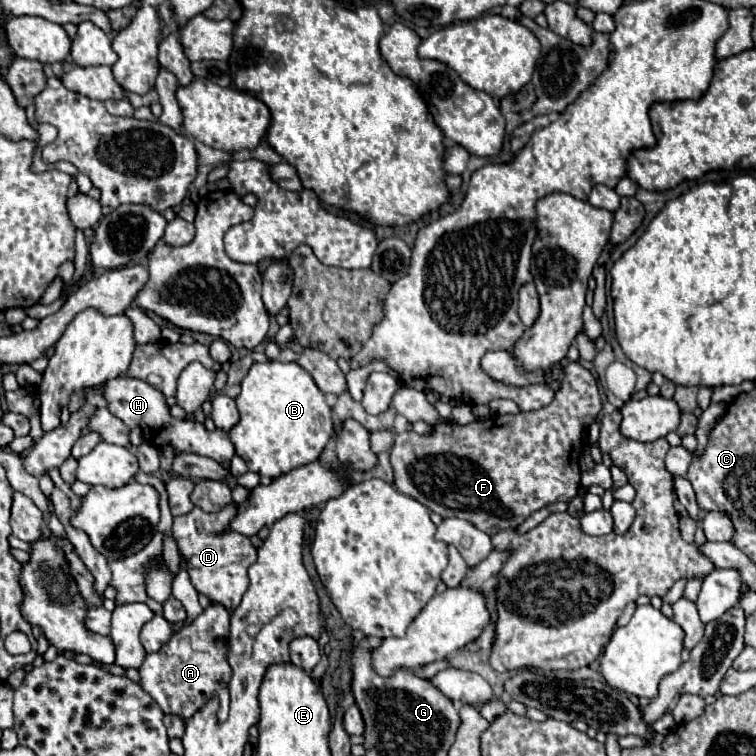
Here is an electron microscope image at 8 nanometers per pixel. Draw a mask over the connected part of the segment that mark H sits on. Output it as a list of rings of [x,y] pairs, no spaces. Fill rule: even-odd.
[[[119,376],[119,378],[107,380],[101,384],[101,392],[103,392],[103,398],[107,400],[107,410],[111,410],[111,414],[121,418],[129,430],[139,426],[145,442],[149,442],[155,448],[165,448],[165,444],[167,444],[173,448],[175,454],[193,452],[199,456],[209,456],[209,458],[219,460],[219,462],[229,462],[235,456],[233,444],[231,444],[225,430],[215,428],[213,432],[209,432],[205,428],[205,424],[201,424],[189,416],[183,420],[171,416],[169,406],[165,402],[165,396],[157,388],[153,388],[151,384],[147,384],[139,378],[129,378],[129,376],[121,378]],[[147,432],[149,432],[149,440],[147,440]]]

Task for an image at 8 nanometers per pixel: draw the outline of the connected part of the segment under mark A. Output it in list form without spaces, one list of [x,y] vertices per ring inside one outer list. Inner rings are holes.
[[[209,606],[203,610],[191,624],[185,624],[181,630],[173,632],[171,640],[163,644],[163,648],[157,654],[147,654],[143,660],[143,666],[139,668],[141,676],[141,688],[161,706],[165,714],[177,716],[183,722],[189,722],[197,710],[201,710],[211,698],[219,698],[219,710],[217,720],[225,722],[229,714],[229,690],[227,682],[231,680],[231,666],[227,662],[227,644],[229,644],[229,618],[231,614],[223,606]]]

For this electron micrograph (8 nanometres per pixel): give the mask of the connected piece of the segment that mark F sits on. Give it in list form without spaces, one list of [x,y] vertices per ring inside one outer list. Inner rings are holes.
[[[569,362],[565,368],[563,368],[563,382],[561,382],[561,388],[555,392],[555,398],[549,406],[545,408],[539,408],[535,412],[517,412],[517,414],[493,414],[485,420],[473,420],[471,424],[457,424],[453,420],[447,420],[447,422],[437,422],[433,426],[431,432],[427,434],[417,434],[413,430],[409,432],[401,432],[395,436],[395,446],[391,450],[391,466],[393,466],[393,474],[395,474],[395,486],[399,492],[419,500],[423,506],[427,506],[431,512],[437,512],[441,518],[463,518],[463,520],[469,520],[473,526],[477,526],[479,530],[487,532],[487,534],[493,534],[493,532],[499,532],[499,530],[505,530],[505,528],[517,528],[527,516],[531,516],[533,512],[553,504],[553,502],[569,502],[577,496],[577,490],[579,490],[579,478],[581,478],[581,470],[579,470],[579,456],[583,452],[583,438],[585,438],[585,432],[589,428],[589,424],[599,416],[601,412],[601,396],[599,396],[599,390],[597,390],[597,382],[595,378],[591,376],[591,372],[587,368],[583,368],[579,362]]]

